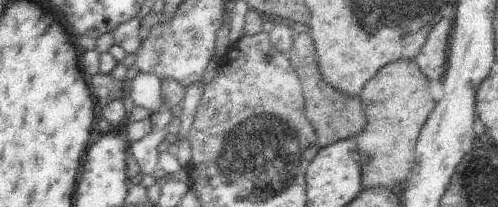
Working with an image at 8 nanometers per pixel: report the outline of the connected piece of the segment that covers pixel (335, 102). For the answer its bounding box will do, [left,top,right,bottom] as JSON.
[288,31,366,149]

